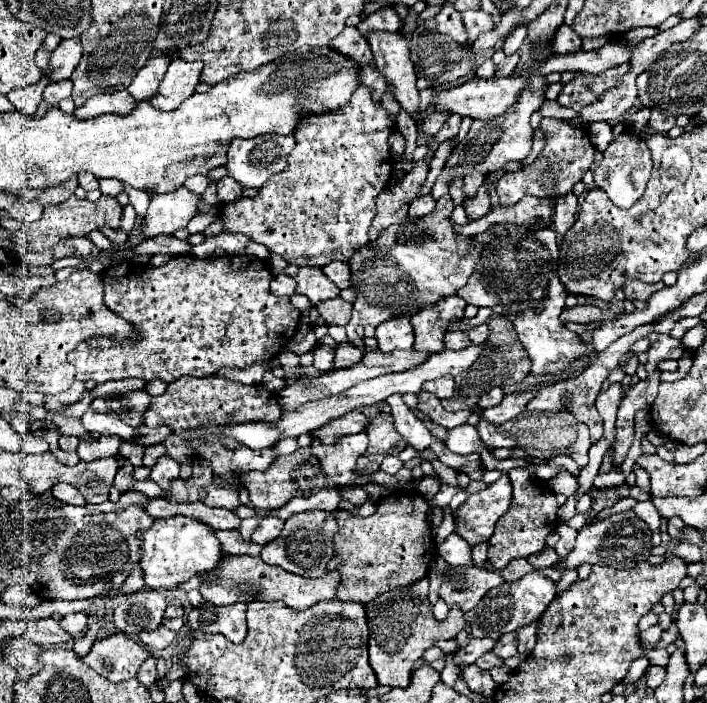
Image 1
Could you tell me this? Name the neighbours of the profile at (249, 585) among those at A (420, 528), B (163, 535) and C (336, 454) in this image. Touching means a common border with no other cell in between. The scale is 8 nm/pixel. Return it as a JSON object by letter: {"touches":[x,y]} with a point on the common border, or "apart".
{"A":{"touches":[339,583]},"B":{"touches":[216,566]},"C":"apart"}

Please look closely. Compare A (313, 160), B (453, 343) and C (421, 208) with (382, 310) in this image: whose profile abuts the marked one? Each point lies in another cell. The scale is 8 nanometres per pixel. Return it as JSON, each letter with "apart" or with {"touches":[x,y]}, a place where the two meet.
{"A":{"touches":[356,249]},"B":"apart","C":{"touches":[425,214]}}

